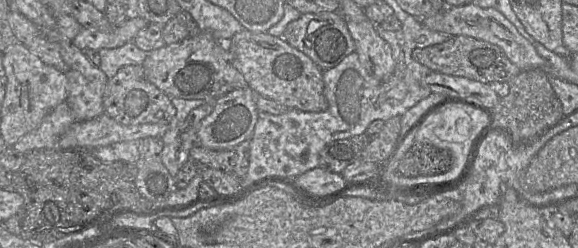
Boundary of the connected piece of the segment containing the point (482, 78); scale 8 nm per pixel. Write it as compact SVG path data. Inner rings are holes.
M453 36L447 41L426 48L416 48L412 52L415 61L433 72L459 76L481 83L508 82L516 77L520 68L513 64L505 52L497 45L470 36Z

